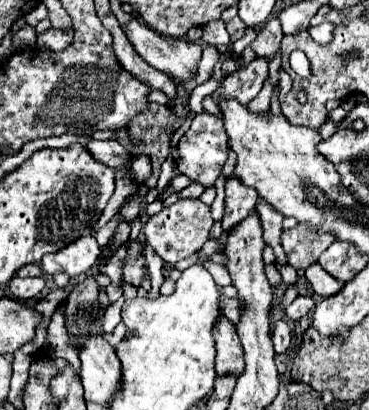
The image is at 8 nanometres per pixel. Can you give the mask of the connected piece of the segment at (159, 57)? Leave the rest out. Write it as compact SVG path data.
M132 18L128 24L122 26L126 38L130 40L132 48L136 50L136 54L146 60L152 68L156 70L162 70L166 72L170 78L174 78L178 84L194 78L196 74L196 68L198 68L198 62L200 62L200 46L194 44L194 42L188 42L184 38L170 38L170 36L162 36L158 32L154 32L152 28L148 28L146 24L140 24L136 18Z

